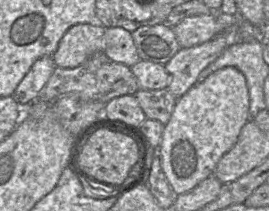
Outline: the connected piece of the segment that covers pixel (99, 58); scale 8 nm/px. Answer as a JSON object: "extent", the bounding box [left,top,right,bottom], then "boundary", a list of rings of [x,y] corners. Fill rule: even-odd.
{"extent":[38,52,139,104],"boundary":[[[102,52],[92,55],[76,68],[56,67],[46,86],[40,92],[38,100],[52,103],[67,93],[79,93],[91,100],[106,104],[115,97],[126,94],[134,95],[137,90],[139,90],[139,85],[131,67],[112,61]]]}

